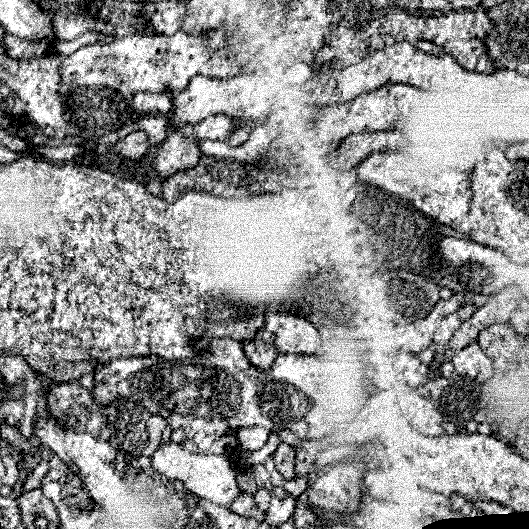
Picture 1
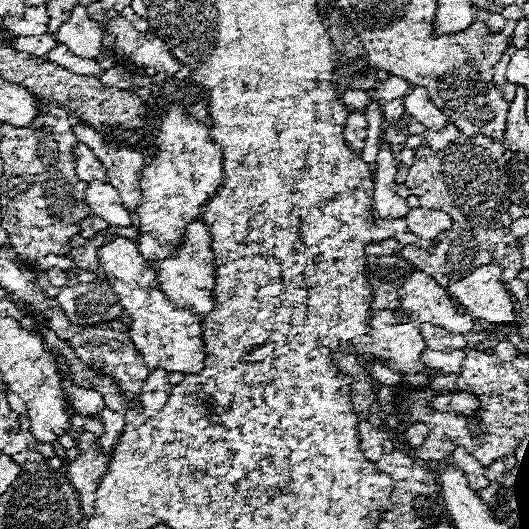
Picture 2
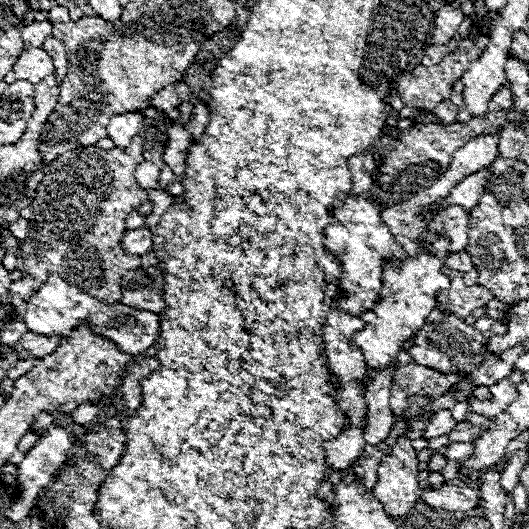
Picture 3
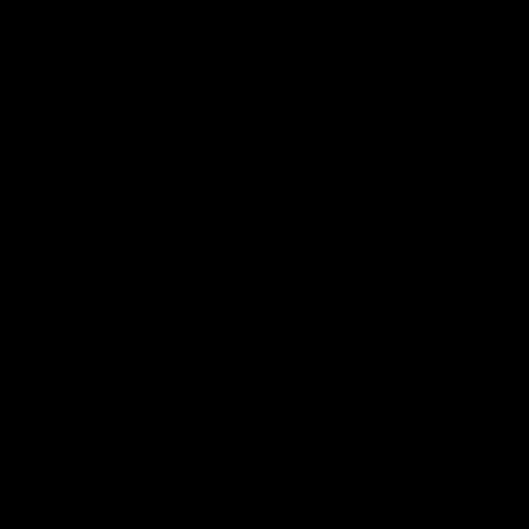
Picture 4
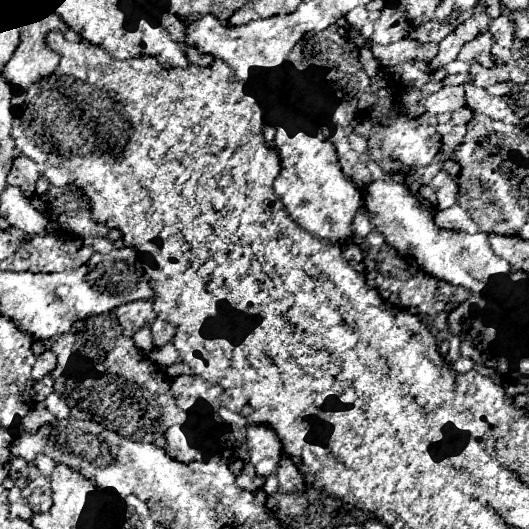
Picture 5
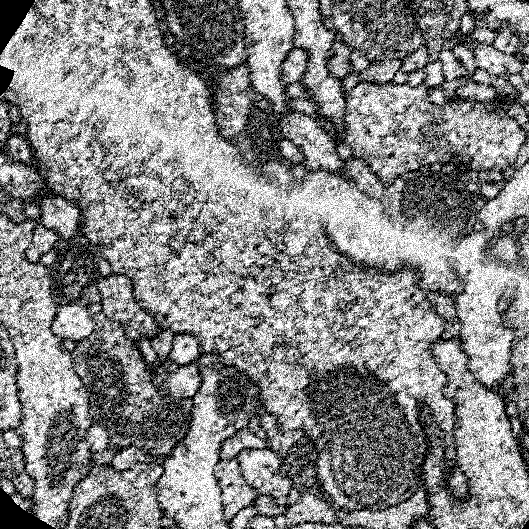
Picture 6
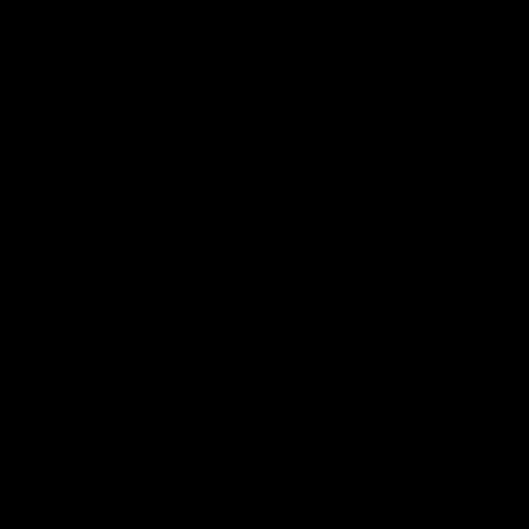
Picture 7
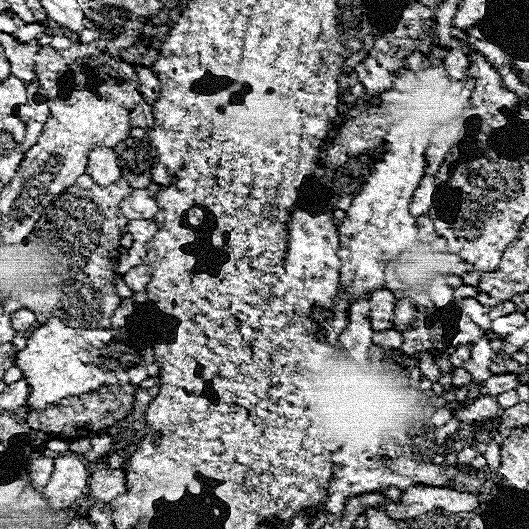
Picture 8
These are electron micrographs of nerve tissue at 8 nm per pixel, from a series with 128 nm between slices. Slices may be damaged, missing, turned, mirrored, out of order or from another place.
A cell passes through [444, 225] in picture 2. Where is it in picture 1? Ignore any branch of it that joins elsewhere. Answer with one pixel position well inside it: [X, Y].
[259, 351]

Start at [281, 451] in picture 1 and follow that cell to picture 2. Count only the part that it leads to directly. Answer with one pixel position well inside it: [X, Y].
[384, 275]

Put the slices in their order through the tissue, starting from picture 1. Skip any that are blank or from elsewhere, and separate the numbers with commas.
1, 6, 5, 8, 3, 2

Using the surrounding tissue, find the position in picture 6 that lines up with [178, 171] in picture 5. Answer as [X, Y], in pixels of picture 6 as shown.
[343, 352]

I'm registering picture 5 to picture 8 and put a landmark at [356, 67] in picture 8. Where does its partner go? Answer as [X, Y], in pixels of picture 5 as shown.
[467, 356]

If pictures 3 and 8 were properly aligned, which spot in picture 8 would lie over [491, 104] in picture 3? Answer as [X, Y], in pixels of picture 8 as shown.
[444, 74]

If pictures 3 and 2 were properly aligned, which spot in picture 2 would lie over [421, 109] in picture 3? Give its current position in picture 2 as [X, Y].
[140, 73]

